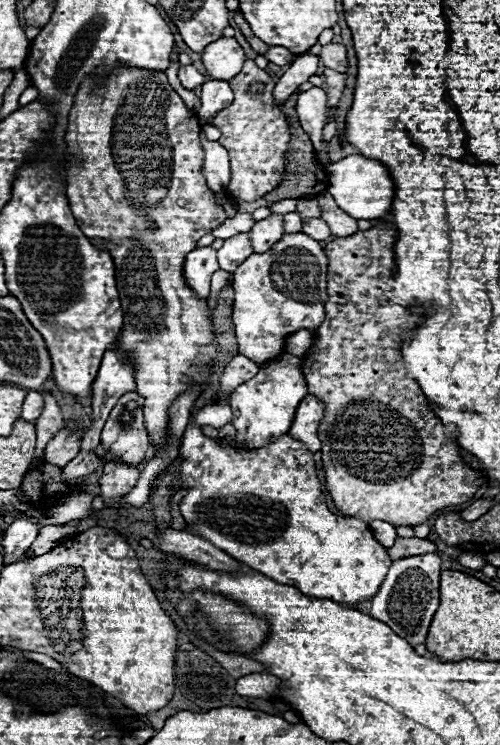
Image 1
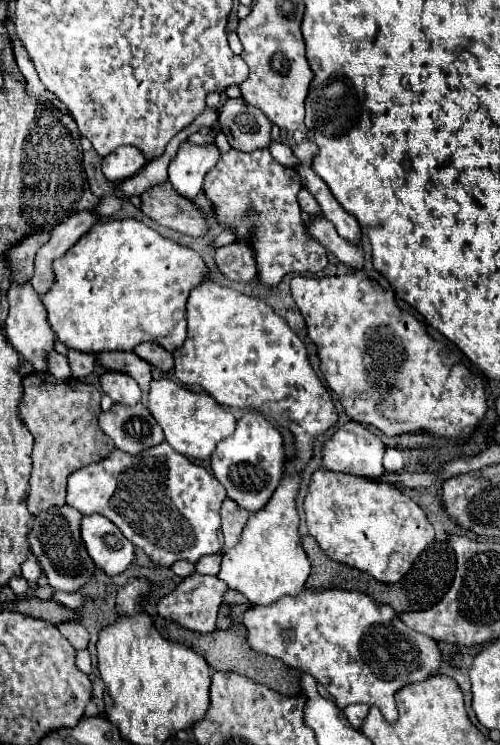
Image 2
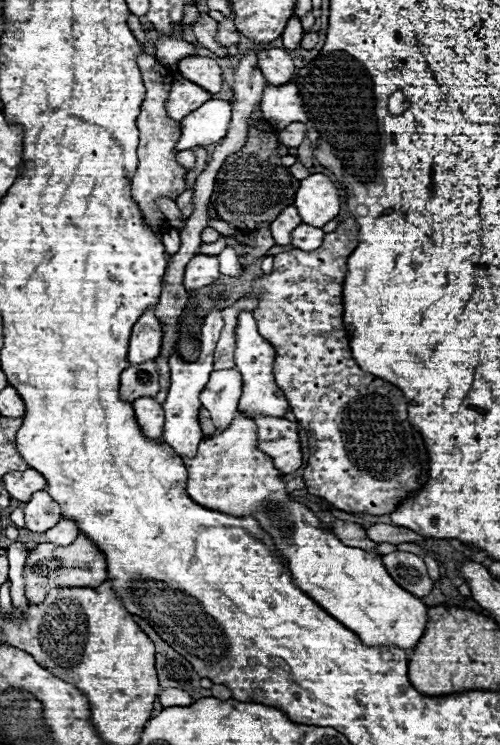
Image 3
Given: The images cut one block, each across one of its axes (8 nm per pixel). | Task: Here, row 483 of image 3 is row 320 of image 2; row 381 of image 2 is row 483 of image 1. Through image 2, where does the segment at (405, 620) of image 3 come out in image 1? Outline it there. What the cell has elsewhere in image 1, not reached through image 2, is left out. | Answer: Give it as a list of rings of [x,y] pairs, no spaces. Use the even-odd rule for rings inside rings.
[[[188,424],[182,436],[180,458],[182,464],[178,470],[178,482],[186,494],[178,506],[188,530],[206,538],[228,556],[246,562],[252,570],[262,572],[274,582],[296,586],[306,596],[328,598],[350,606],[374,598],[392,560],[386,548],[374,540],[366,522],[336,516],[328,510],[324,496],[320,494],[314,456],[302,442],[284,434],[264,448],[244,450],[240,446],[220,446],[218,440],[204,436],[198,426]]]

